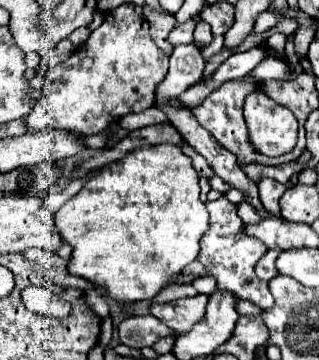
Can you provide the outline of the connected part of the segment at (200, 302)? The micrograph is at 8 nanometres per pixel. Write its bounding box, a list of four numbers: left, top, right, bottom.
[150,294,208,334]

